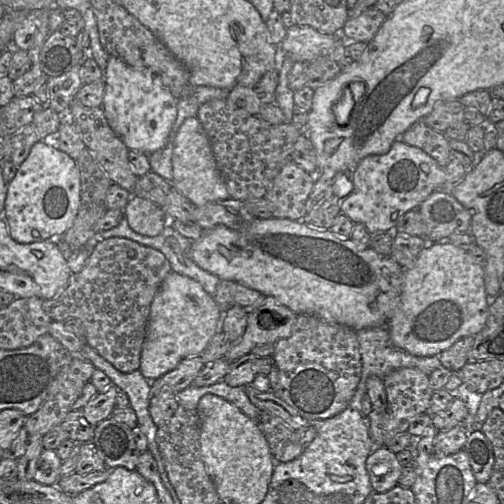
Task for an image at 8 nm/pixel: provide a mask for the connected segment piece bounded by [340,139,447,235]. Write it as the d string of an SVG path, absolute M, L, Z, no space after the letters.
M401 139L393 142L390 150L382 155L369 155L363 158L351 172L353 189L345 198L340 199L340 211L354 224L365 225L371 235L376 233L394 232L397 220L412 209L418 209L435 190L442 189L446 182L445 168L420 148L410 146Z

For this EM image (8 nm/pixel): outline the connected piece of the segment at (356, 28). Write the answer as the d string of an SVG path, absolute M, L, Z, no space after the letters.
M375 6L369 7L358 17L348 18L341 36L349 42L369 43L386 18Z

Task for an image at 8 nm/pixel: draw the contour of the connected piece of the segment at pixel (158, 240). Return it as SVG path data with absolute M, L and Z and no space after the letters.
M123 216L116 227L96 233L83 247L92 250L98 242L112 237L128 238L139 244L159 250L169 261L172 271L194 279L200 283L209 295L215 295L220 279L200 268L192 260L190 250L193 241L181 235L172 226L166 225L157 236L144 236L133 231L127 219Z

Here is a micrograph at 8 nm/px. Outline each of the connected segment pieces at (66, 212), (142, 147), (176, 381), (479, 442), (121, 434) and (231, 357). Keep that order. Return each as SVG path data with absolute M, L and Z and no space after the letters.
M44 140L35 143L25 161L17 168L15 177L7 184L7 194L4 205L4 220L7 223L9 235L21 244L58 241L58 237L72 226L80 206L80 174L77 162L65 152L46 145Z
M110 56L104 72L105 91L102 108L108 124L129 150L150 154L162 149L168 140L170 131L177 117L177 102L161 77L148 70L136 69L126 65L122 60Z
M201 356L185 358L176 368L164 374L160 378L151 381L150 398L161 391L169 391L174 394L189 387L197 374L205 366Z
M482 430L468 433L463 450L467 453L475 479L488 483L494 469L494 452L490 441Z
M113 416L95 426L92 442L107 468L124 467L135 470L140 452L132 429Z
M266 296L262 305L248 314L245 332L232 342L224 358L232 363L259 344L275 344L279 339L288 338L296 318L297 314L288 307Z

